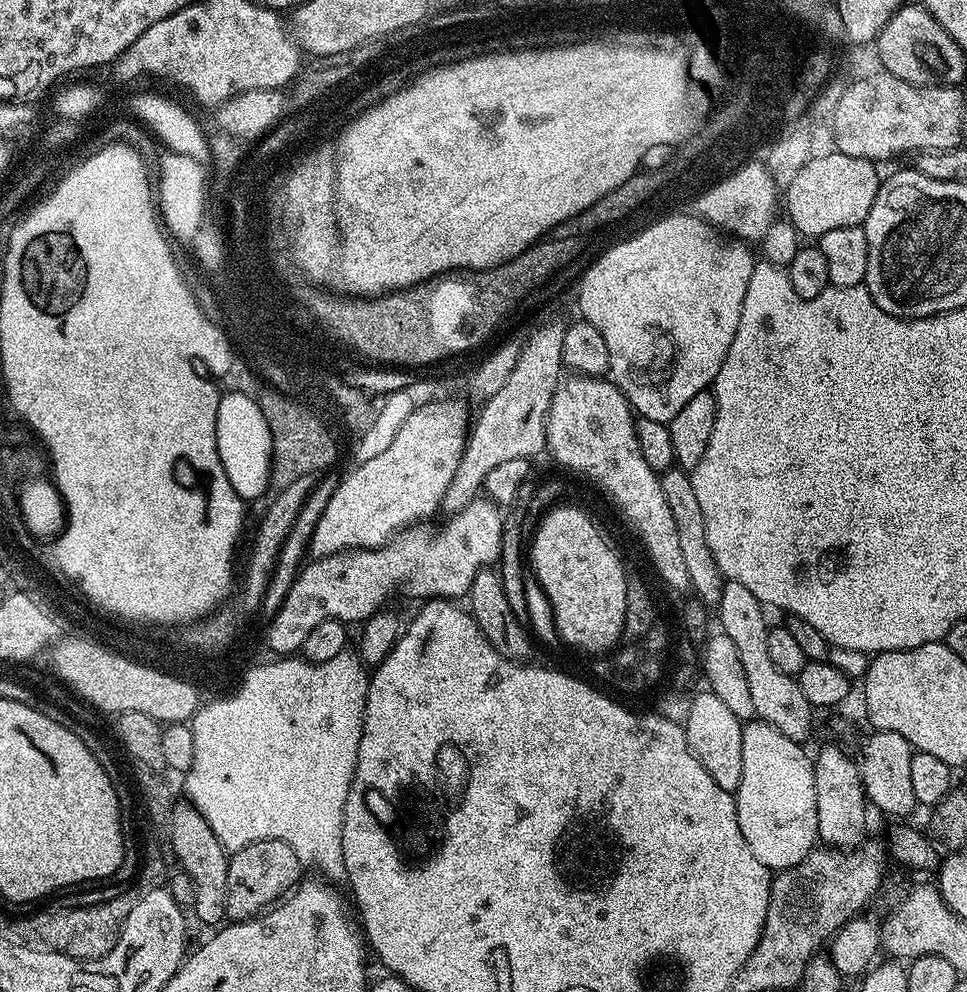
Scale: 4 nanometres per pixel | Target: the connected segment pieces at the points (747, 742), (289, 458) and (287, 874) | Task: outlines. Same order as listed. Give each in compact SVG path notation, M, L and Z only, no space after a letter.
M763 722L744 724L742 734L742 782L735 792L738 826L742 826L742 838L758 857L758 862L769 870L783 870L801 864L820 840L818 830L819 802L816 792L816 769L811 755L803 752L797 741L786 738L774 726Z
M265 390L261 396L258 396L258 403L262 414L266 418L266 424L270 430L270 438L272 439L272 458L271 472L269 474L269 482L267 489L267 499L276 500L295 480L304 480L307 476L319 477L321 473L338 459L338 444L330 433L324 429L324 424L316 416L311 416L309 409L303 403L297 402L295 399L283 396L275 390Z
M263 840L231 853L226 890L227 919L235 922L251 920L253 916L261 915L269 906L275 905L301 879L300 872L302 873L302 866L298 862L298 854L294 854L294 850L286 846L286 842Z

